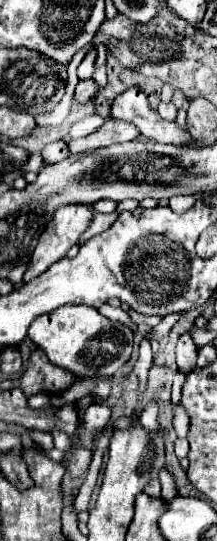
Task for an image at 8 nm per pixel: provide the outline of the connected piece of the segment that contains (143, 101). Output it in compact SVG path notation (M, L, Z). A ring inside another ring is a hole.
M138 87L124 91L112 101L108 119L120 119L120 121L134 123L144 137L160 141L160 143L192 143L190 133L180 129L174 121L164 121L150 107L146 93Z

